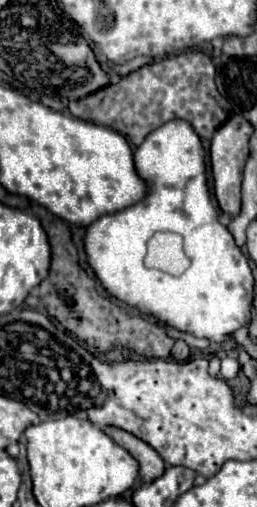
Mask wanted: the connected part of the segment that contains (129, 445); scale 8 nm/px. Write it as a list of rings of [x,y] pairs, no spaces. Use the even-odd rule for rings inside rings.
[[[105,428],[105,432],[139,462],[139,466],[141,466],[139,474],[141,474],[143,482],[153,482],[165,474],[163,458],[149,444],[145,444],[143,440],[135,438],[133,434],[129,434],[125,430],[119,430],[119,428]]]

